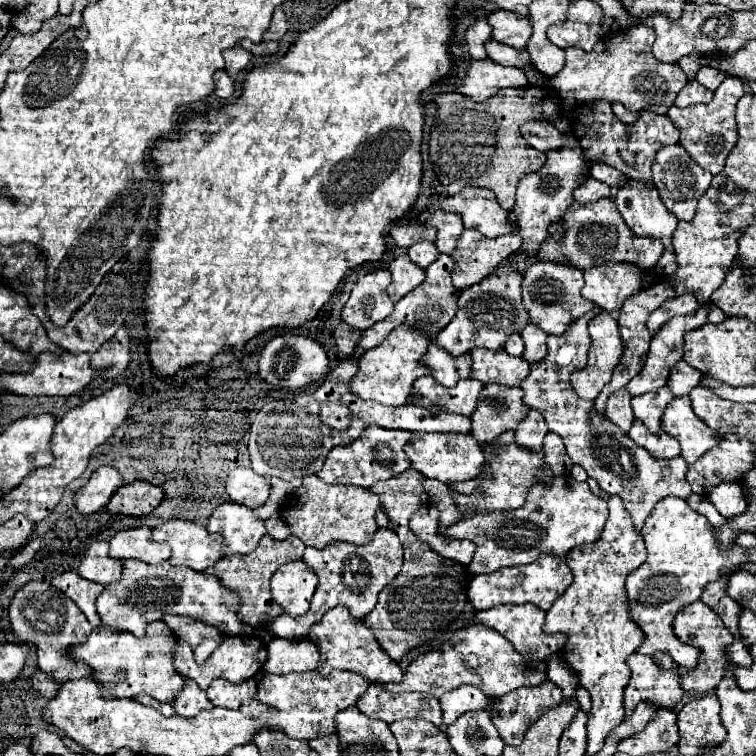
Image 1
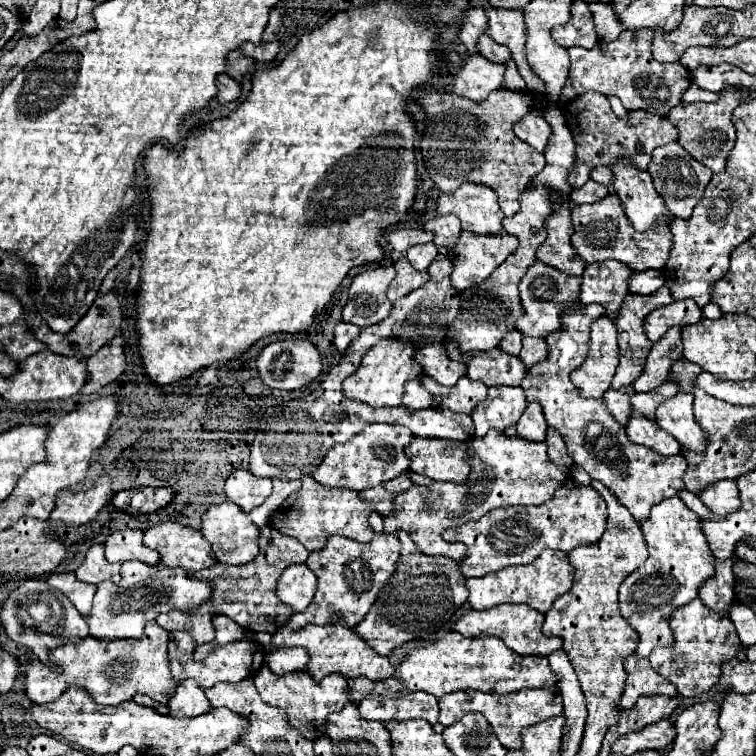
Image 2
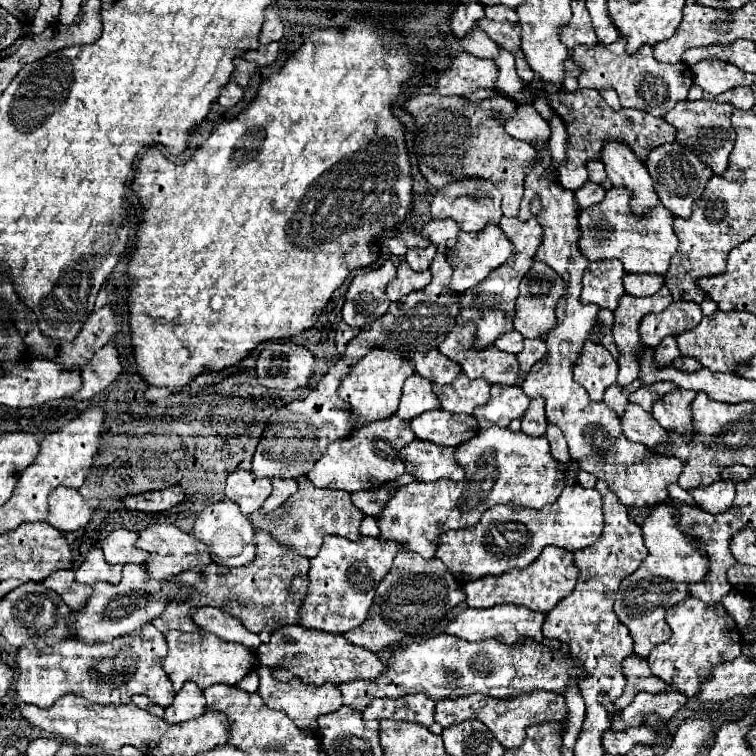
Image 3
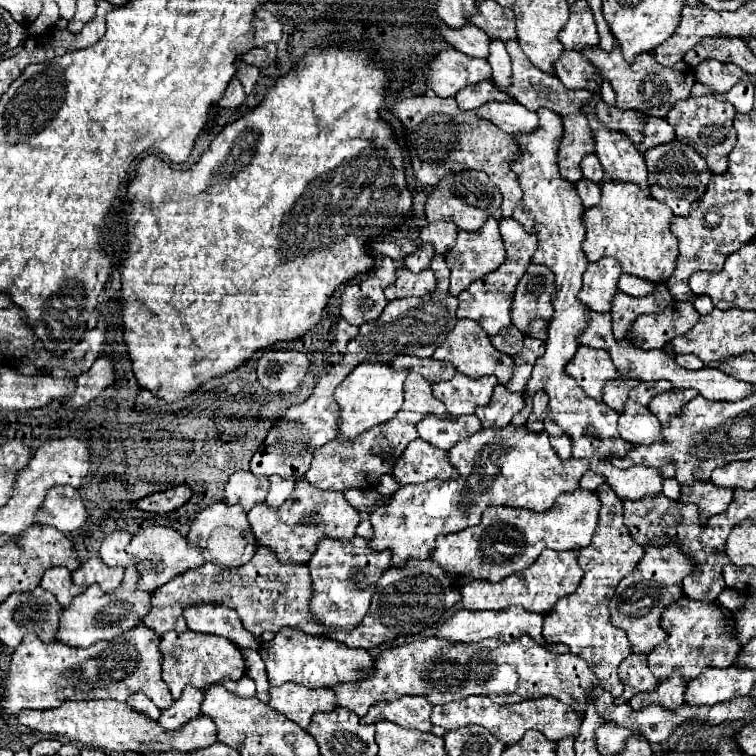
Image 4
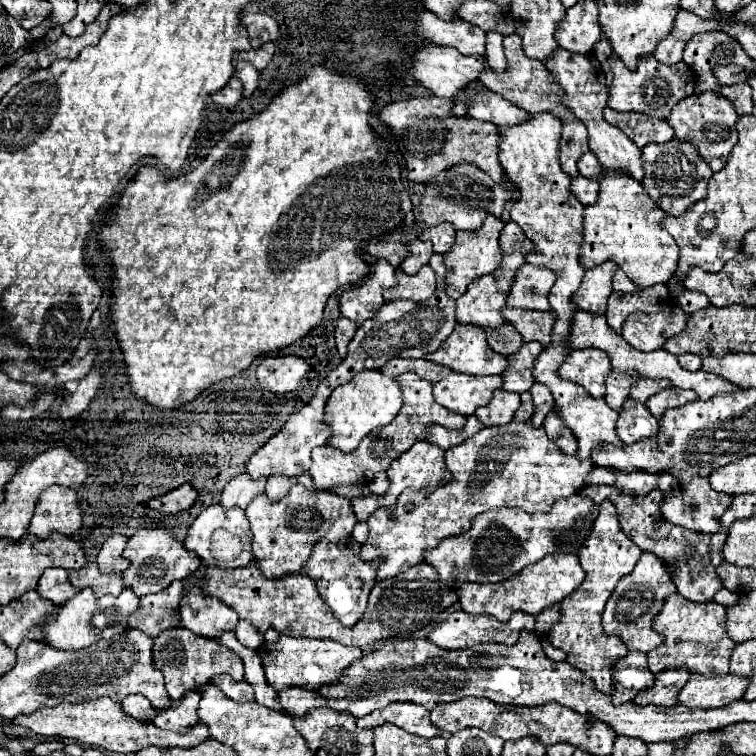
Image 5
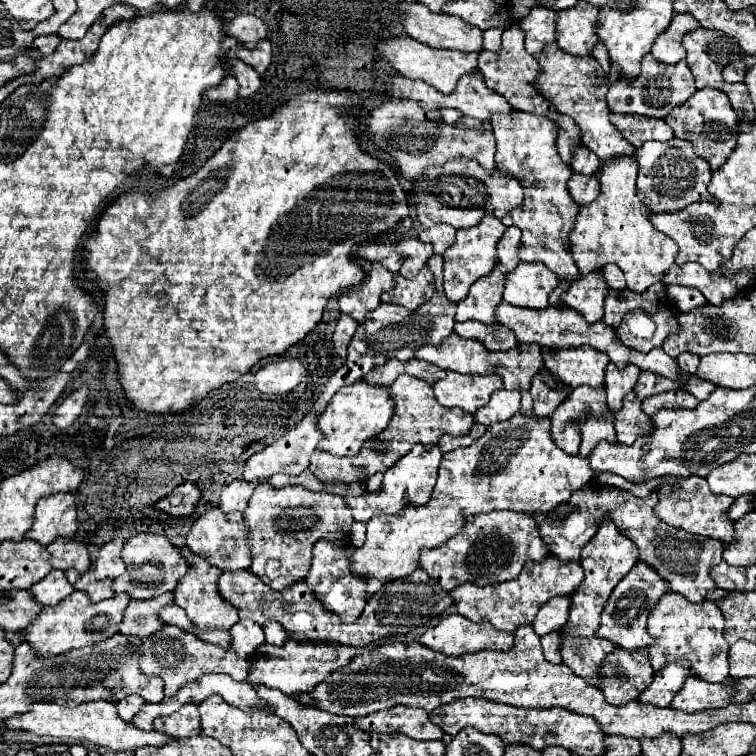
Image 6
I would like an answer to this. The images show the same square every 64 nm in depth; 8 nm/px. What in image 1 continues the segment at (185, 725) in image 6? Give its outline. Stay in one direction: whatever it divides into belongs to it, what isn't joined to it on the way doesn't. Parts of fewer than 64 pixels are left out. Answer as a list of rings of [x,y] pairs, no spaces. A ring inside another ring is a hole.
[[[186,680],[180,694],[176,694],[176,700],[172,702],[172,708],[178,716],[192,718],[202,710],[212,710],[212,702],[206,698],[206,692],[198,688],[194,680]]]

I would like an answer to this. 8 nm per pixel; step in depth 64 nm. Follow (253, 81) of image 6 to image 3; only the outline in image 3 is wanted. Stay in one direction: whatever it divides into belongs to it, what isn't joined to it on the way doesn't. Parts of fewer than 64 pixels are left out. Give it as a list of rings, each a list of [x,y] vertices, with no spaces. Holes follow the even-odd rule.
[[[236,58],[234,60],[234,78],[236,78],[236,82],[242,86],[242,88],[246,88],[248,86],[248,82],[250,82],[250,78],[254,76],[254,72],[258,70],[258,66],[254,64],[254,62],[248,62],[248,60],[244,60],[244,58]]]

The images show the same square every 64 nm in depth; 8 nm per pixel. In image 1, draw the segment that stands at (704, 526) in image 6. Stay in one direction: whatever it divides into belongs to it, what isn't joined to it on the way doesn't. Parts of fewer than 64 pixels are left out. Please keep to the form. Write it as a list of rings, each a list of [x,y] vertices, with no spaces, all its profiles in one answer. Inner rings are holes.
[[[738,482],[718,484],[716,488],[712,488],[706,494],[706,498],[716,506],[716,510],[724,518],[740,516],[746,510],[746,500],[744,500],[744,494],[742,494],[742,488]]]

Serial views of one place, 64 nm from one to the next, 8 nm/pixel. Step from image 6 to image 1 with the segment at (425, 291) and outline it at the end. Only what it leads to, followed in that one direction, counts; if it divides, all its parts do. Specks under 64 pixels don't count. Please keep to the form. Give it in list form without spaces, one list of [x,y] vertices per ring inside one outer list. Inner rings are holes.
[[[406,254],[392,260],[390,272],[392,272],[392,284],[388,288],[388,296],[392,302],[398,302],[410,290],[420,286],[426,278],[426,272],[422,268],[418,268],[416,264],[412,264]]]

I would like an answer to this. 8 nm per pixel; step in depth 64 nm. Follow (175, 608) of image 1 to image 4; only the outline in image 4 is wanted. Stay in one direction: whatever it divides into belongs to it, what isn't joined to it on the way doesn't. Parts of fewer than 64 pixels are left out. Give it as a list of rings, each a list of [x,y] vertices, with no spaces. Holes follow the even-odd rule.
[[[128,566],[124,584],[116,592],[104,594],[98,588],[98,584],[88,586],[80,596],[72,600],[72,604],[62,608],[56,642],[74,648],[88,648],[100,640],[114,640],[122,632],[138,626],[138,622],[150,612],[150,594],[140,590],[136,582],[138,582],[138,570],[134,566]]]

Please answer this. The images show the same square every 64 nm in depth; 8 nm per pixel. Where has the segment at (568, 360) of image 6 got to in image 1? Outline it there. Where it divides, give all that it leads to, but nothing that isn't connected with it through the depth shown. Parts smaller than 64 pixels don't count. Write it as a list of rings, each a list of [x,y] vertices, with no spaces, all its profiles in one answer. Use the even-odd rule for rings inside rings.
[[[602,312],[590,322],[592,346],[588,352],[588,366],[570,376],[572,388],[584,400],[594,400],[610,382],[612,370],[622,356],[622,340],[616,320]]]

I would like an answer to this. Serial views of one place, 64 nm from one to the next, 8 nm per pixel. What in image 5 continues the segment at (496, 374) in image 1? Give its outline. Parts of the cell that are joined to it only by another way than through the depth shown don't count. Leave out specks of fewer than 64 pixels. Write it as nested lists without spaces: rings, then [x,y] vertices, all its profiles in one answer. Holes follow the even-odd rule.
[[[456,324],[454,332],[440,344],[440,348],[426,354],[426,358],[434,364],[470,376],[502,374],[508,366],[502,354],[488,348],[483,329],[474,324]]]

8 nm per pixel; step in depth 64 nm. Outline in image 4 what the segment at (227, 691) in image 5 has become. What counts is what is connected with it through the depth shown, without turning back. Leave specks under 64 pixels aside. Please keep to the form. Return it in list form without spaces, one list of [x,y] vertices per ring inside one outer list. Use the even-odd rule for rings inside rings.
[[[244,676],[240,678],[238,682],[232,682],[232,680],[224,680],[224,688],[228,688],[228,692],[240,696],[240,698],[252,698],[256,694],[256,684]]]

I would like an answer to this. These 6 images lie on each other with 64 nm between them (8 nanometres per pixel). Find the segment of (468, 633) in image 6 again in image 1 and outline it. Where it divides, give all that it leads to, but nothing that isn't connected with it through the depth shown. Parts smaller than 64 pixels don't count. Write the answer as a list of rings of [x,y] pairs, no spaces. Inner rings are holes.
[[[500,604],[500,606],[490,608],[490,610],[474,612],[474,616],[464,622],[464,628],[472,626],[472,624],[484,624],[484,626],[500,632],[516,648],[516,652],[520,652],[524,656],[532,656],[536,660],[546,660],[550,654],[560,652],[564,648],[564,644],[566,644],[564,634],[544,634],[544,630],[542,630],[544,612],[540,608],[536,608],[534,604],[524,604],[524,606]]]

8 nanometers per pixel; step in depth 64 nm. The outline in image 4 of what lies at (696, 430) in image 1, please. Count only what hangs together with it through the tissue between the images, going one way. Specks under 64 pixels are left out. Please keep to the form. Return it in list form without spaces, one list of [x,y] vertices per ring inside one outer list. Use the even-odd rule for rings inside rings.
[[[672,388],[668,392],[662,392],[652,398],[652,404],[648,404],[650,412],[660,420],[668,422],[672,416],[678,416],[682,406],[688,404],[692,398],[696,398],[696,390],[684,390],[684,388]]]

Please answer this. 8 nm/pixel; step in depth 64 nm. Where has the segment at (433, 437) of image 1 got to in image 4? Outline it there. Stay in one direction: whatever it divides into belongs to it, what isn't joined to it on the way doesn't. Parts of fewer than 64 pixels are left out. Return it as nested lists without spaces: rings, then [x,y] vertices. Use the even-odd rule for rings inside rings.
[[[416,438],[392,468],[392,478],[400,484],[420,484],[426,480],[454,480],[458,472],[448,462],[448,452]]]

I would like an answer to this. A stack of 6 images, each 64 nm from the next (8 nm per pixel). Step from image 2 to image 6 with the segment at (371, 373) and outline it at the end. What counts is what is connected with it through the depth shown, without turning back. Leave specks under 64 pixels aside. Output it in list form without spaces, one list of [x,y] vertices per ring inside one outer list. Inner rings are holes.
[[[356,380],[354,384],[336,392],[318,418],[316,428],[324,434],[324,438],[318,442],[318,450],[330,452],[334,456],[356,456],[366,440],[378,436],[388,426],[392,412],[394,402],[388,396],[388,388],[378,388],[370,386],[364,380]]]

